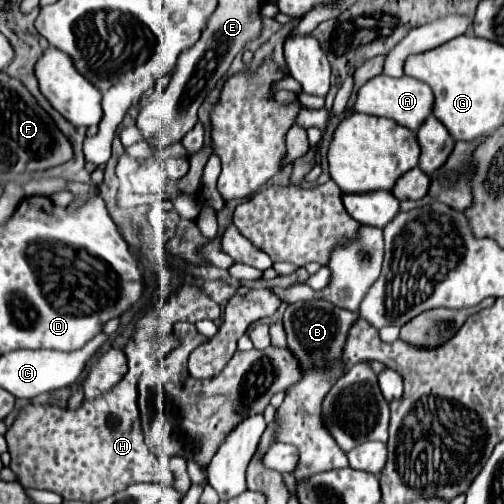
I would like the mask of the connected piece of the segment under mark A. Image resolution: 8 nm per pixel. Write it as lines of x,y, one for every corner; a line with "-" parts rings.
377,75
359,89
355,111
365,113
365,115
387,117
387,119
397,121
399,125
405,125
411,131
417,131
419,125
423,125
423,119
427,119
433,113
433,107
435,107
433,99
435,99
435,95
433,95
431,87
417,79
411,79
407,75
399,77
399,79
391,79
387,75

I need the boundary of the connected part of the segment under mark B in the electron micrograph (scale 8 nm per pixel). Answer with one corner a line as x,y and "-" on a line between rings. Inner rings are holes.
297,301
285,309
283,325
287,333
287,345
301,361
303,379
287,389
287,397
277,409
277,417
281,421
277,441
293,443
299,449
297,469
291,473
295,481
307,481
307,477
315,473
323,473
327,469
343,469
347,467
347,455
337,447
335,439
323,427
321,421
321,401
331,385
345,373
341,363
341,349
347,339
347,331
353,321
359,317
357,313
343,309
327,309
325,301

